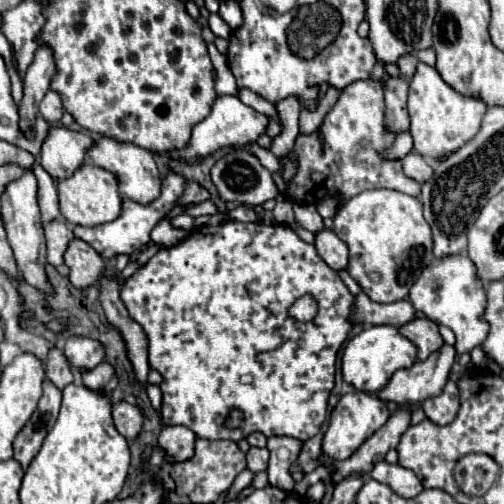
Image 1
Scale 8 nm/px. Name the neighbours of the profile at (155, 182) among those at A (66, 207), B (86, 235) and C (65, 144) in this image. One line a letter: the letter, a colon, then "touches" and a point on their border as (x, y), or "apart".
A: touches (110, 172)
B: touches (149, 202)
C: touches (88, 151)

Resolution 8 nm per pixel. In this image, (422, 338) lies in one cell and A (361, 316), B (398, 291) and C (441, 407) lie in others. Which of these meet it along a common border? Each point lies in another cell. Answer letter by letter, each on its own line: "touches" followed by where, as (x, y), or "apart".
A: touches (406, 323)
B: apart
C: apart

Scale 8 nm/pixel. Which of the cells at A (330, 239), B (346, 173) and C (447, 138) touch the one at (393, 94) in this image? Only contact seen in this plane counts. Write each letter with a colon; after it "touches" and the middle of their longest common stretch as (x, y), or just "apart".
A: apart
B: touches (384, 110)
C: touches (407, 106)

